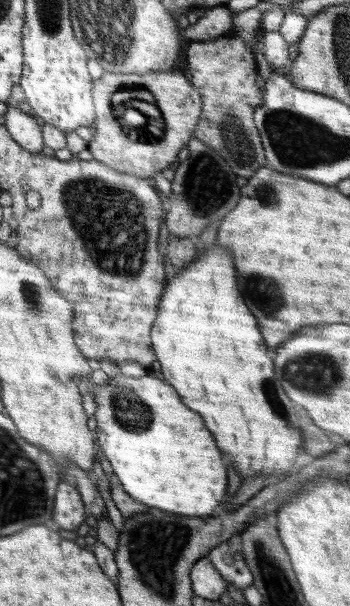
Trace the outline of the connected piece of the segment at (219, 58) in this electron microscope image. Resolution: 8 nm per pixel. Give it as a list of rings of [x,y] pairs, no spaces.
[[[258,25],[254,40],[244,40],[228,31],[209,41],[191,40],[184,48],[182,68],[193,87],[202,97],[202,114],[194,136],[210,145],[239,176],[250,178],[259,168],[266,167],[266,157],[253,114],[262,102],[263,91],[256,85],[257,65],[254,48],[264,35]]]

